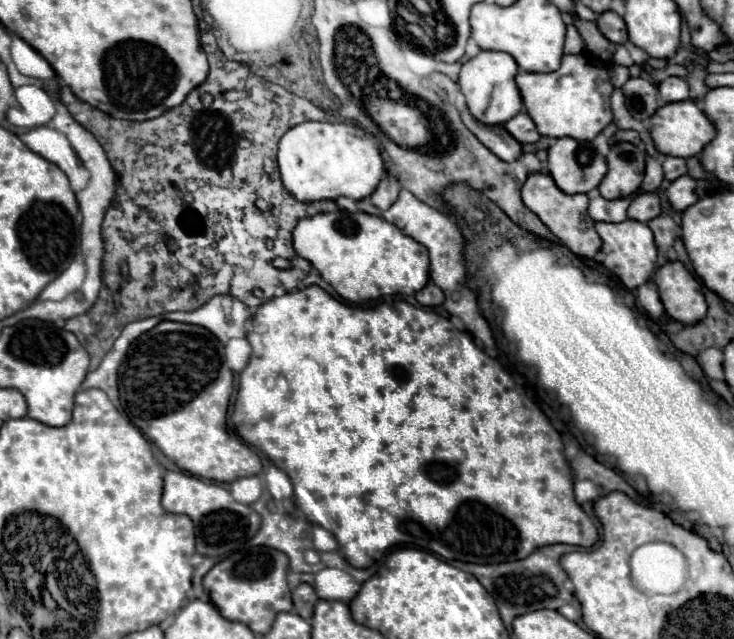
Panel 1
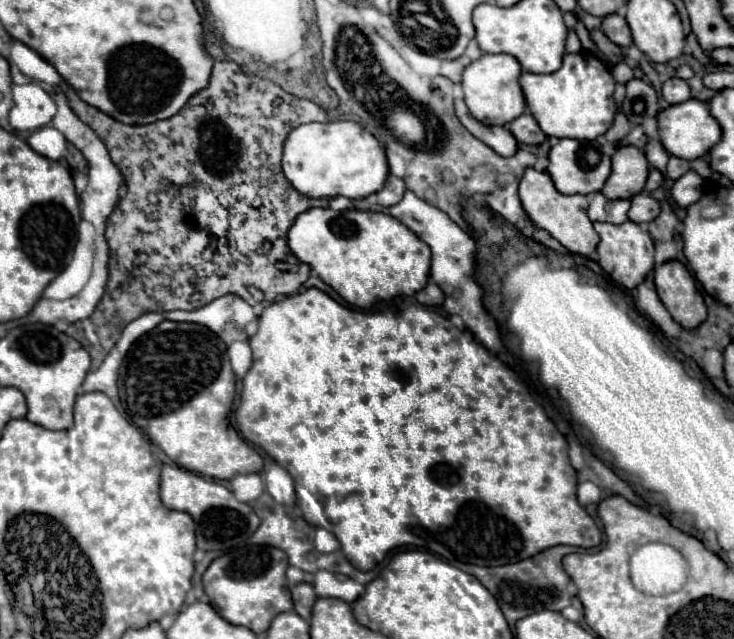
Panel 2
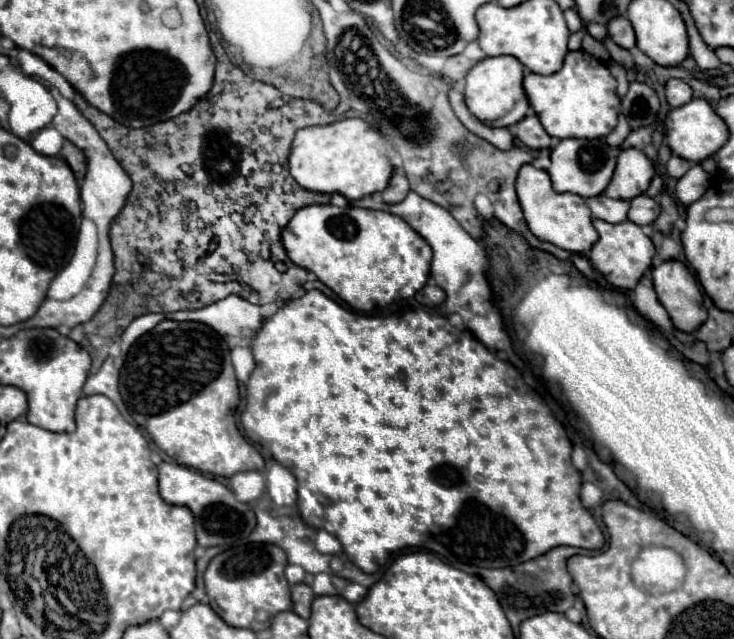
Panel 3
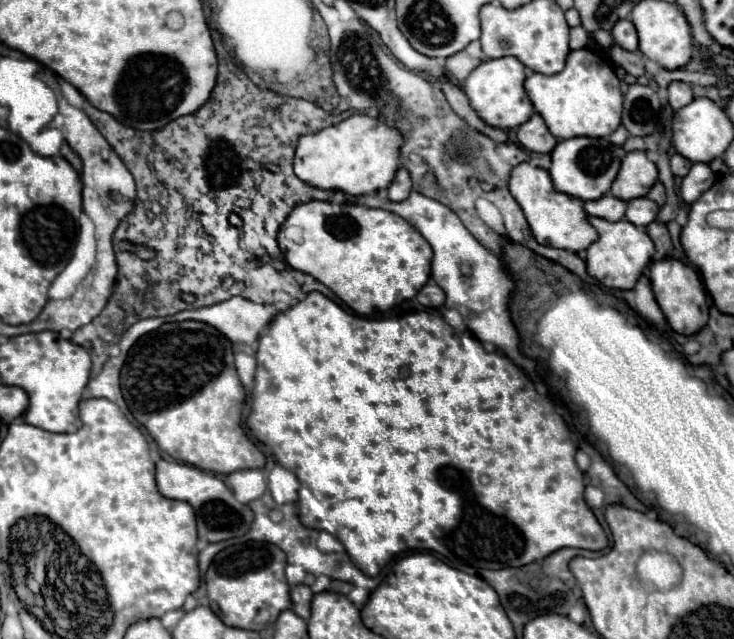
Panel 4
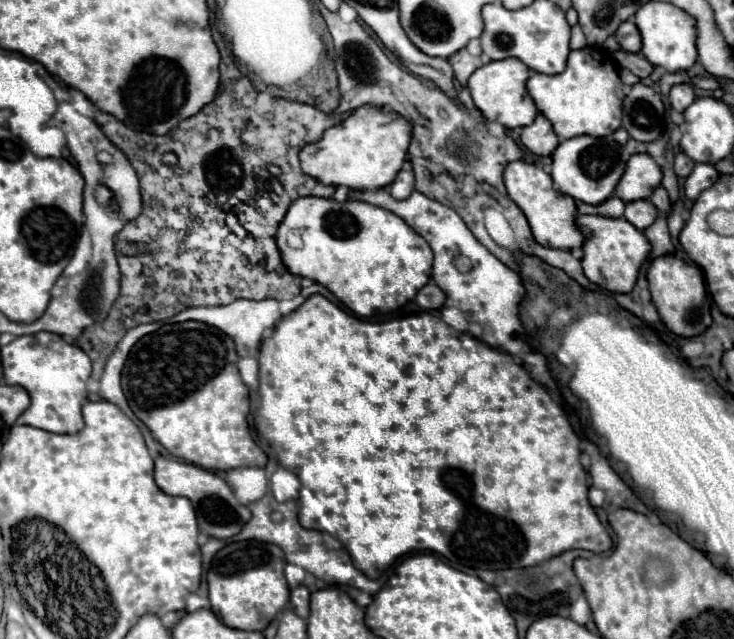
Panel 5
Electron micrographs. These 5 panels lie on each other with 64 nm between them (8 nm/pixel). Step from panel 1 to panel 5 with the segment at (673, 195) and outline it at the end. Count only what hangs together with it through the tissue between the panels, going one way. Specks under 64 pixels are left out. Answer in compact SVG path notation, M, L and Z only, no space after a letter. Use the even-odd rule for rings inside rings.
M696 164L684 184L684 194L688 200L696 200L702 190L710 188L718 180L718 170L712 164Z

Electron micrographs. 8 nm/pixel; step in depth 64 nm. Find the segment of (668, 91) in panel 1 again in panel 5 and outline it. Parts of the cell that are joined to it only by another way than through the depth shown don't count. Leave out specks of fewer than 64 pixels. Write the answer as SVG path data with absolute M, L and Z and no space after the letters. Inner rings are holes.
M676 84L676 86L672 86L670 104L672 104L674 110L684 112L694 100L696 100L696 96L694 96L694 90L692 90L692 84Z

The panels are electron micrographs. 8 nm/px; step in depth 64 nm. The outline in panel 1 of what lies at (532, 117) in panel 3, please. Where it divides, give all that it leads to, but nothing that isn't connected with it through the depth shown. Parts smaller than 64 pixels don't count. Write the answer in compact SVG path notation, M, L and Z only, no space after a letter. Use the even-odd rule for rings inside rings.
M520 112L520 114L516 114L514 118L510 118L510 120L504 124L504 128L506 128L518 142L522 142L522 144L536 142L536 140L540 138L534 122L530 120L530 116L528 116L526 112Z

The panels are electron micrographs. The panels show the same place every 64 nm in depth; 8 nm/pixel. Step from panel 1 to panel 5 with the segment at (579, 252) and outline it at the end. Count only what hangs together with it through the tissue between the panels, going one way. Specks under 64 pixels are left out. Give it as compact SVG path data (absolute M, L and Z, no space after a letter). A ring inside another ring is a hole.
M522 160L510 162L504 172L504 184L506 184L510 198L526 214L528 224L530 224L532 234L538 244L548 246L548 248L566 248L566 250L582 248L586 236L582 234L582 230L576 224L576 216L578 216L576 200L572 196L556 192L552 188L550 176L542 168L538 168L536 164L522 162Z

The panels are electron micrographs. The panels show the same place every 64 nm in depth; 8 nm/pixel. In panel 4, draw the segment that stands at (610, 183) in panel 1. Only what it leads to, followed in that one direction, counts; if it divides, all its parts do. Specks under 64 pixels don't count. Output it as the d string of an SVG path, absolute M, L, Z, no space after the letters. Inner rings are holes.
M634 150L622 158L622 168L610 188L610 194L628 202L646 196L656 180L658 170L654 162L650 162L644 152Z

